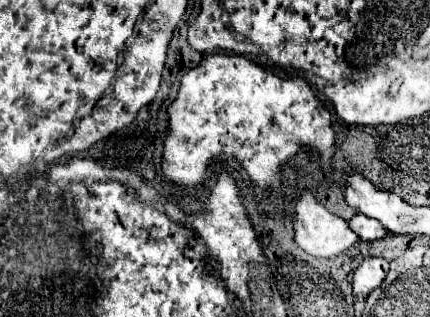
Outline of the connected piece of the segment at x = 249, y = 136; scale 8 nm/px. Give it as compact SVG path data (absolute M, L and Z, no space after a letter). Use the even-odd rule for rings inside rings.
M213 54L207 56L201 62L201 66L187 70L187 74L181 80L179 96L169 106L169 124L171 132L165 138L165 160L161 166L167 178L185 186L195 186L203 182L207 162L217 156L217 150L231 152L243 164L249 178L259 188L271 192L275 192L281 184L281 166L293 154L297 154L299 148L319 152L323 162L323 174L331 174L331 156L335 144L335 134L331 130L331 114L315 98L309 82L303 78L283 80L243 56Z

